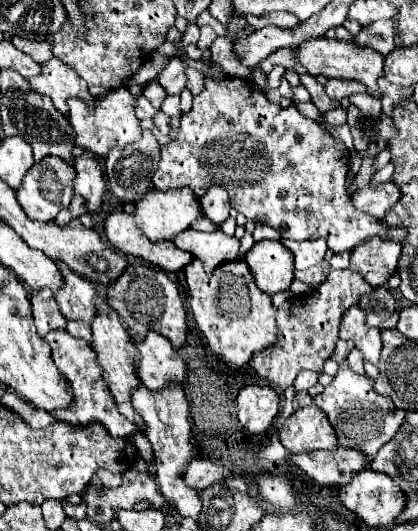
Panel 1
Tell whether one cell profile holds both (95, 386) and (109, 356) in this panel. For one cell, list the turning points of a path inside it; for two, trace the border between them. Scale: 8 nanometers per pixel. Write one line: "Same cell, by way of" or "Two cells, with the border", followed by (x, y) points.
Two cells, with the border (92, 346), (96, 351), (97, 361), (99, 361), (100, 366), (103, 368), (104, 380), (112, 391), (120, 414), (123, 414), (130, 422), (135, 424)

